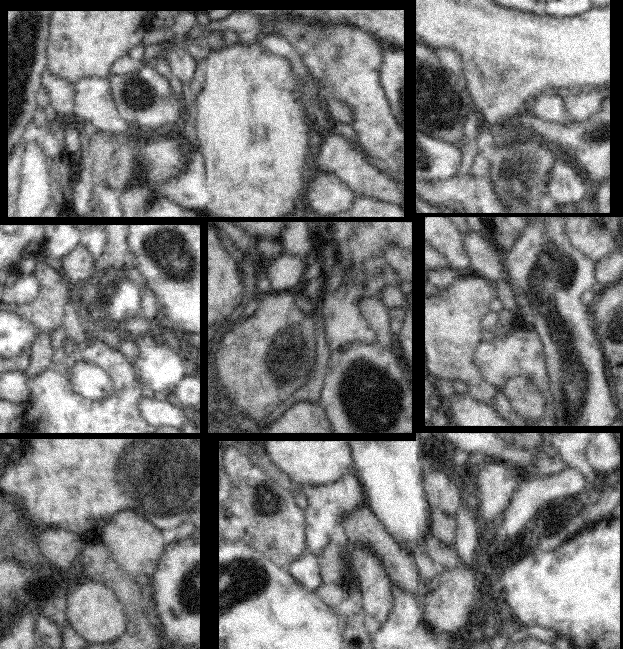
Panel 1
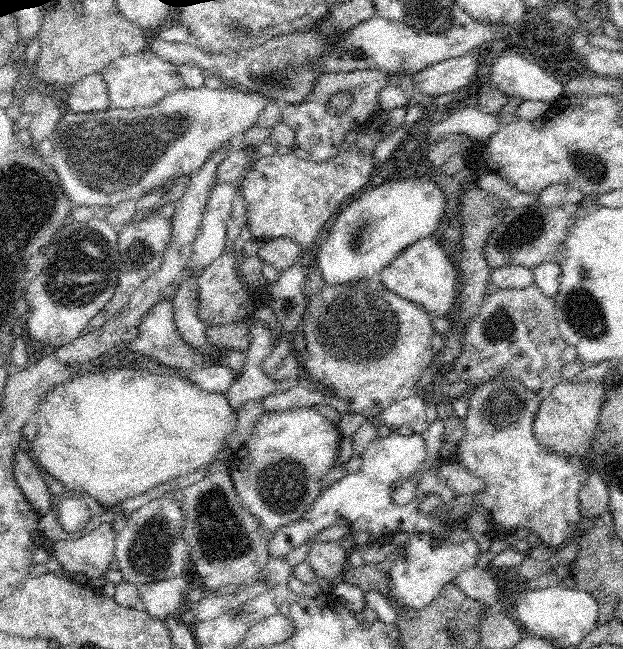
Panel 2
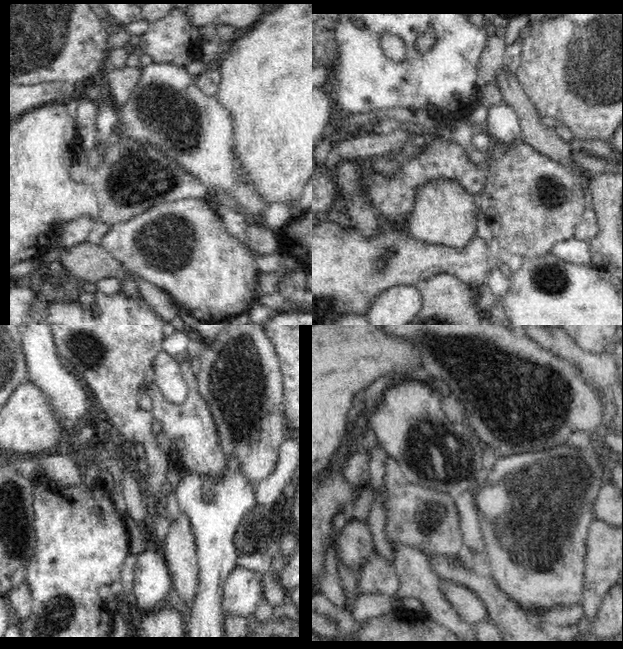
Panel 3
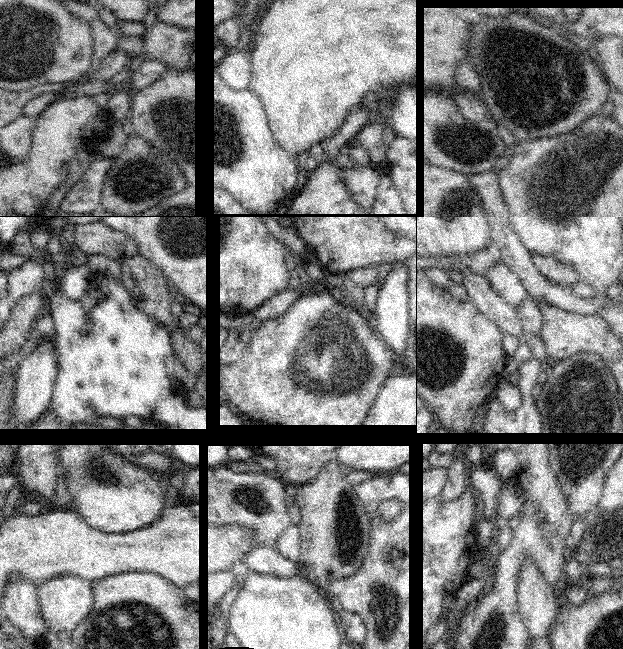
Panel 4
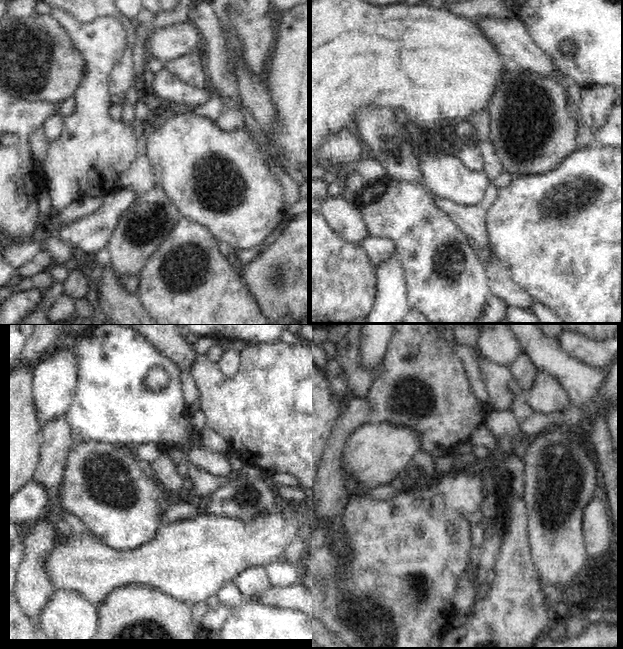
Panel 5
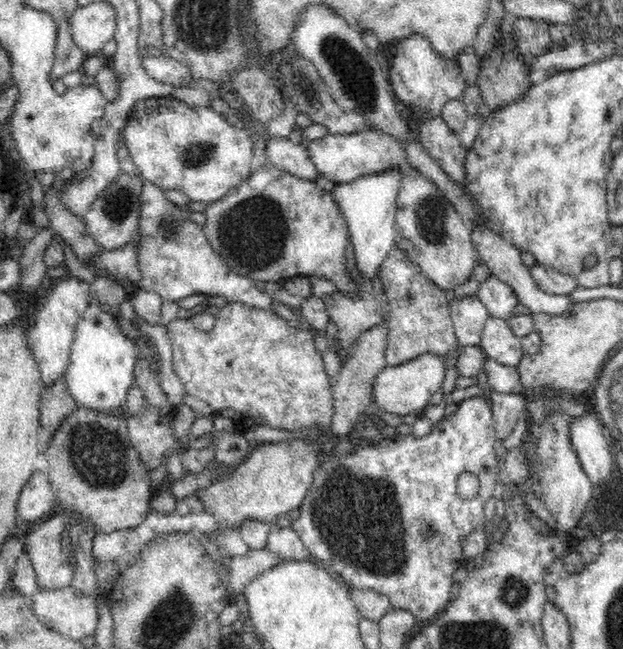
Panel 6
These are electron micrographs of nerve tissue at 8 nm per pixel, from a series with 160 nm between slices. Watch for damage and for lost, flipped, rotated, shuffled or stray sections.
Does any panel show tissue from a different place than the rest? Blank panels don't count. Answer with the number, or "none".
none

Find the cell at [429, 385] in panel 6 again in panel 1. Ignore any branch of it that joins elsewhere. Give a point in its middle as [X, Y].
[316, 446]

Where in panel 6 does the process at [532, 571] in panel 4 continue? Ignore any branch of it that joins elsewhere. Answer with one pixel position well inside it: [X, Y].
[556, 630]

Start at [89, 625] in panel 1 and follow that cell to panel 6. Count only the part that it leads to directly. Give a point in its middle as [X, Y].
[69, 611]

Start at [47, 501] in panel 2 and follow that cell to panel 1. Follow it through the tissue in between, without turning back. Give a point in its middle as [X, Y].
[508, 57]

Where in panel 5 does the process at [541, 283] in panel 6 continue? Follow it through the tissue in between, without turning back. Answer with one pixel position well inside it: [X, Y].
[599, 354]

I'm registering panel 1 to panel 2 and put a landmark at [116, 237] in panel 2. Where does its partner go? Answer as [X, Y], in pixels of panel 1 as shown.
[444, 154]

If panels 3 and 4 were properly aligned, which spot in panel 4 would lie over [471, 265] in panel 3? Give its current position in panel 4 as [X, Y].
[167, 561]

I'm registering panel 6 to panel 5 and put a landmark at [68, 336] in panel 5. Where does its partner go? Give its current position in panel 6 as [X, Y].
[47, 315]

